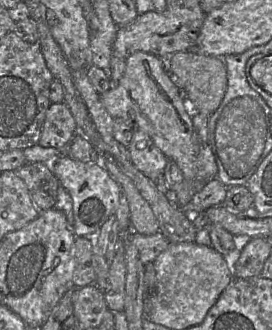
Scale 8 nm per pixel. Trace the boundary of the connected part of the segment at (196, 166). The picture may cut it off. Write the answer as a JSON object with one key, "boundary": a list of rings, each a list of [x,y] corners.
{"boundary":[[[136,51],[125,60],[125,71],[115,88],[99,94],[102,105],[113,118],[132,121],[135,126],[144,131],[155,146],[168,158],[176,162],[183,173],[184,180],[192,180],[198,176],[209,182],[217,178],[217,164],[208,144],[201,145],[193,127],[190,105],[179,86],[167,70],[167,61],[154,54]]]}

